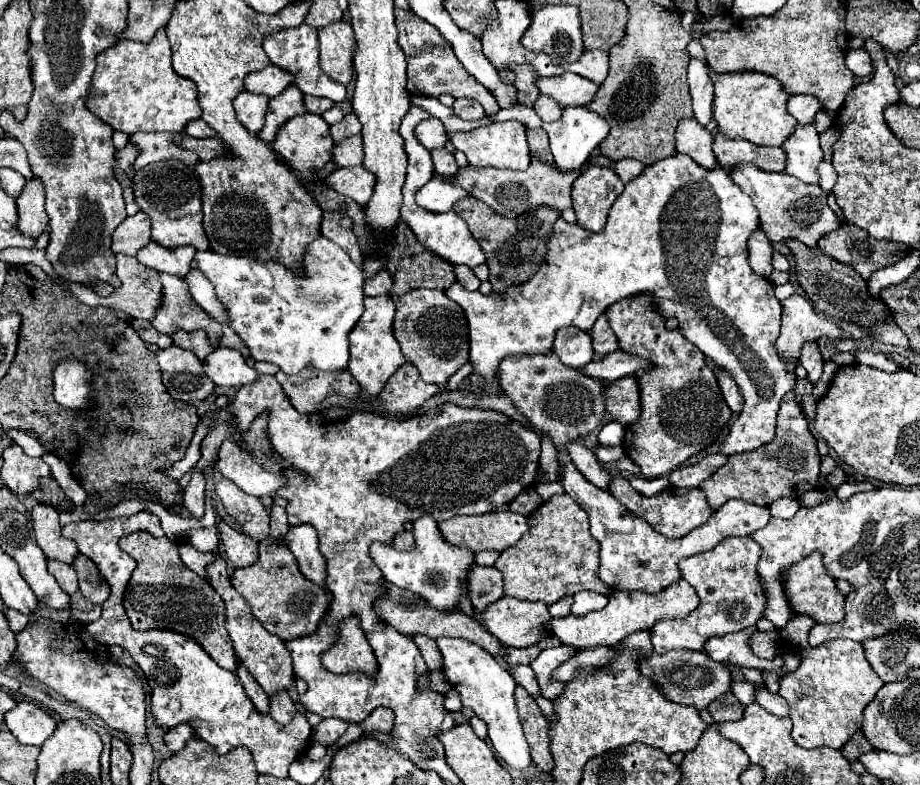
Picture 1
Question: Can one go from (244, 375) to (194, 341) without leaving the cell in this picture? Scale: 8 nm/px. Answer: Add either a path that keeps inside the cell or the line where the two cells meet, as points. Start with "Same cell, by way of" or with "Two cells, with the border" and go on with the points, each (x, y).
Two cells, with the border (203, 361), (206, 359), (206, 356), (208, 356), (208, 354), (211, 354), (216, 348)

